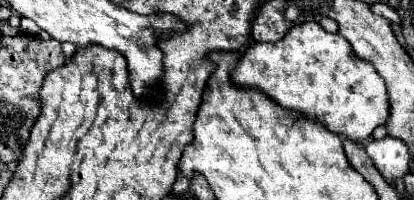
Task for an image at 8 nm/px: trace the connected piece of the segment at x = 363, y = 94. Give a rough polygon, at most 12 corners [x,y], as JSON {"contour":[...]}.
{"contour":[[316,21],[254,43],[230,79],[362,141],[384,79]]}

